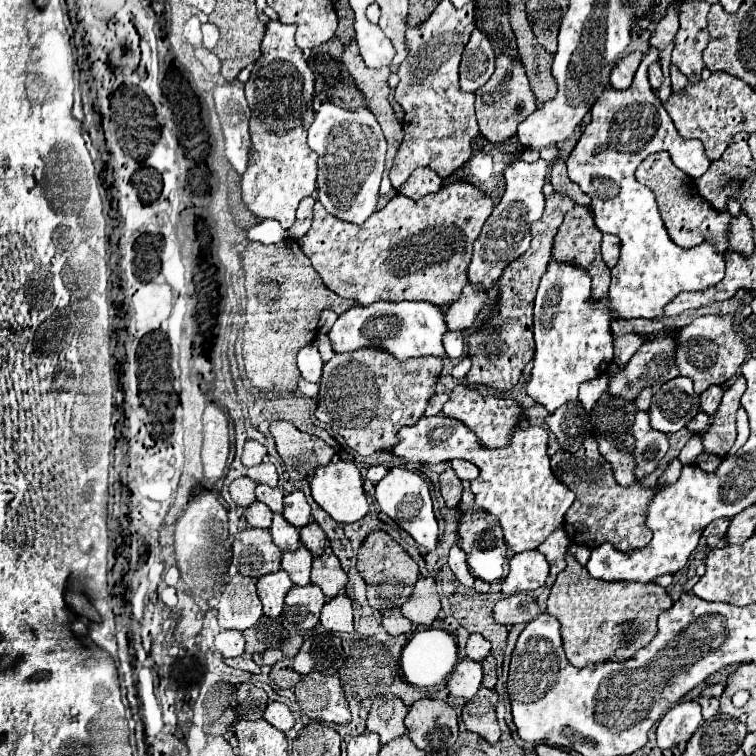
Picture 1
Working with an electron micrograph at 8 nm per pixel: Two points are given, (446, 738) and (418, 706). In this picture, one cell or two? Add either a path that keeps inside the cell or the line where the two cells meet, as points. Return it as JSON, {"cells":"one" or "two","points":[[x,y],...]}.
{"cells":"one","points":[[439,733]]}

